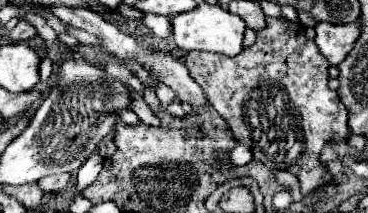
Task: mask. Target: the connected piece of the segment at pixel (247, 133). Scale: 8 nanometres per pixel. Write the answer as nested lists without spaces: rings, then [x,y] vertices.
[[[266,16],[266,26],[256,32],[256,42],[244,48],[238,56],[218,56],[214,52],[188,52],[186,66],[190,76],[204,88],[214,110],[228,122],[234,138],[252,148],[254,160],[260,160],[270,170],[288,170],[298,176],[302,194],[312,192],[332,176],[320,162],[320,152],[326,142],[336,136],[348,138],[348,110],[340,102],[338,92],[328,88],[328,62],[320,54],[314,40],[306,38],[304,26],[300,22],[290,22],[286,18]]]

